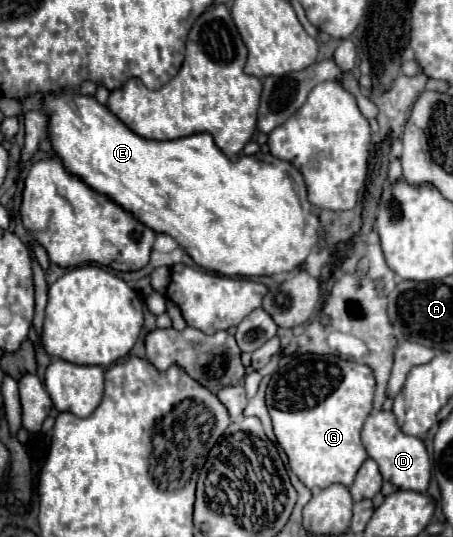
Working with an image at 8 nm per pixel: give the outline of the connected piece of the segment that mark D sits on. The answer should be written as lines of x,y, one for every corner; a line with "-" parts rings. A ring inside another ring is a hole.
372,411
362,427
362,443
368,455
378,463
384,481
390,481
398,489
410,489
424,493
430,483
430,459
424,443
418,437
402,433
396,415
392,411

